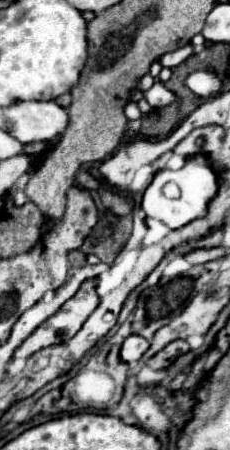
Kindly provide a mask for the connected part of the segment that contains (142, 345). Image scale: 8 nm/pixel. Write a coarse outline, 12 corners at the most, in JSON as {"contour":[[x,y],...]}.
{"contour":[[129,335],[119,351],[123,363],[139,361],[149,341]]}

